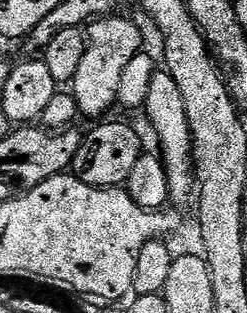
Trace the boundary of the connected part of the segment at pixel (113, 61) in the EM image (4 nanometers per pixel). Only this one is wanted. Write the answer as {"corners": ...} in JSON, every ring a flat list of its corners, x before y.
{"corners":[[106,16,88,23,83,60,79,60,79,68,71,83,71,93,80,113,89,118,100,119,105,116,100,114,105,114,117,106,119,80,127,68,127,63,143,50,140,28,129,18,113,17]]}

